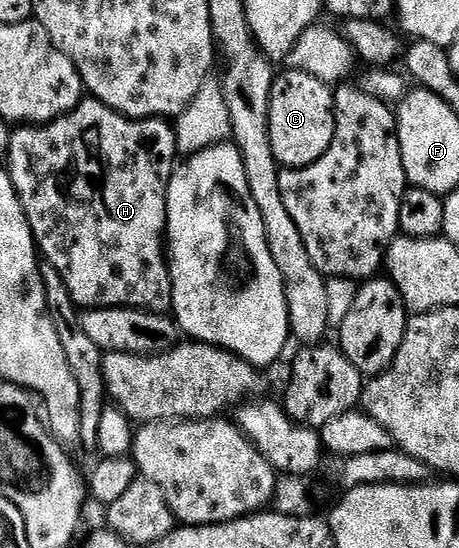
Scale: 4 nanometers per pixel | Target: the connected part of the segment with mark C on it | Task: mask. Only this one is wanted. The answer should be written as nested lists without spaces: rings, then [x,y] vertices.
[[[284,68],[271,85],[269,99],[269,139],[273,143],[273,155],[280,166],[303,169],[311,165],[333,143],[335,105],[332,86],[314,78],[305,71]]]

